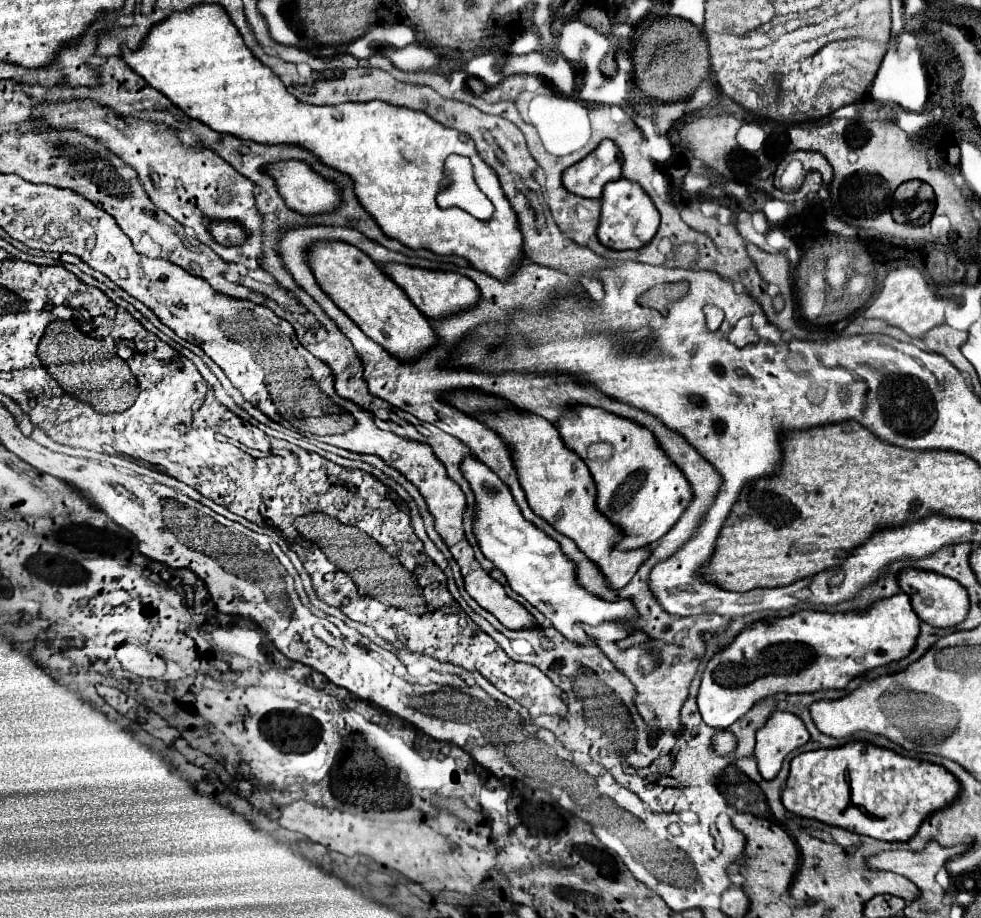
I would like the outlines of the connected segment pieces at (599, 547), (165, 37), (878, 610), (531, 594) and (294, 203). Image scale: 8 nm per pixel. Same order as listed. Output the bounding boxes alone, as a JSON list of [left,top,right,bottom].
[[449,392,649,590],[121,4,523,280],[697,592,919,728],[461,456,637,644],[269,162,341,214]]

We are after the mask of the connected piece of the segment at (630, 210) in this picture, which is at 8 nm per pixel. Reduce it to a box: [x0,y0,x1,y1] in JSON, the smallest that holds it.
[597,178,659,250]

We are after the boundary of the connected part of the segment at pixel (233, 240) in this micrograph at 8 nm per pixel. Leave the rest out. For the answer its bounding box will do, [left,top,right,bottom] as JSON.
[211,222,245,246]

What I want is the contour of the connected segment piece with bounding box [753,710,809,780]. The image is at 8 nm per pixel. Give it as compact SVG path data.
M773 712L769 720L757 730L757 744L755 744L755 760L759 764L759 772L765 780L773 780L781 770L785 756L807 744L809 732L801 718L791 712Z

